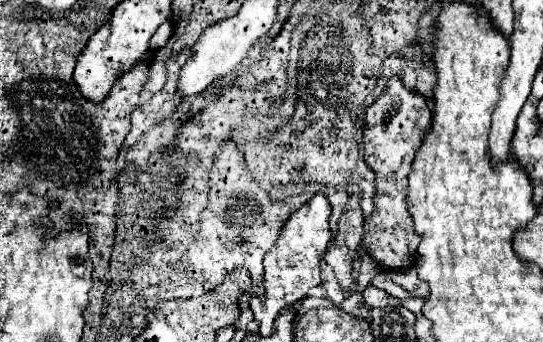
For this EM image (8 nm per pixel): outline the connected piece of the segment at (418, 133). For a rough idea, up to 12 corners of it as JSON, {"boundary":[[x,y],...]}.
{"boundary":[[391,76],[365,108],[375,210],[361,246],[383,268],[417,256],[407,176],[431,126],[423,94]]}

